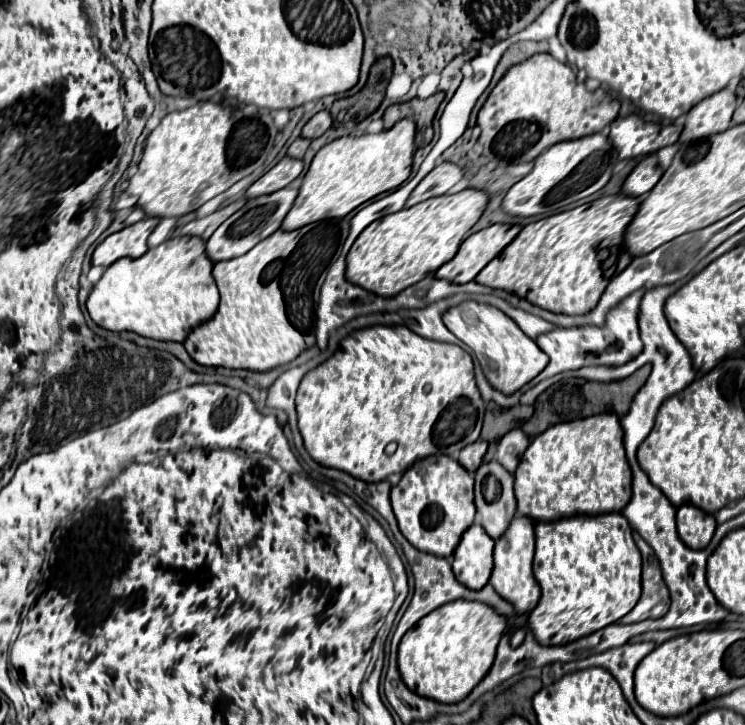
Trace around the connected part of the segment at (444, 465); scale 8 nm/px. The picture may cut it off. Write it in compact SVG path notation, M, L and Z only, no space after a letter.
M429 456L425 460L419 460L403 474L399 484L393 486L393 512L397 516L399 530L415 548L449 558L463 532L473 524L475 518L474 477L451 456Z

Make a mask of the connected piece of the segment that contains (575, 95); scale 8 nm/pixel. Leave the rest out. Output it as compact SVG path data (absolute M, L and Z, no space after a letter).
M541 52L511 66L491 90L477 116L481 128L479 144L493 168L505 166L511 160L527 162L561 140L573 140L603 130L617 114L617 98L609 96L603 88L589 90L585 82L575 78L575 72L567 64Z

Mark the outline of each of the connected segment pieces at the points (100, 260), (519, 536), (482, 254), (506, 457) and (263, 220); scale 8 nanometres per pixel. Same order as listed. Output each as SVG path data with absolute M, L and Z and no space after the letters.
M149 216L143 218L111 236L107 236L93 252L93 266L111 266L115 260L129 256L129 258L139 258L143 256L147 248L147 238L159 224L159 218Z
M529 516L513 518L509 528L495 542L495 566L489 582L505 600L515 604L515 612L519 614L533 610L541 598L541 588L533 576L533 552L535 552L535 522Z
M493 224L471 234L449 262L445 262L435 276L445 278L455 284L471 282L497 254L503 252L505 246L513 242L513 238L521 232L521 226L511 224Z
M513 428L511 432L507 432L501 440L499 440L499 446L497 446L497 460L509 470L509 472L515 472L523 452L527 450L529 446L529 436L523 434L521 428Z
M281 188L273 194L265 194L259 198L251 198L239 212L235 212L233 216L229 216L215 232L213 236L207 240L207 256L215 262L221 260L231 260L237 256L243 256L245 252L249 252L253 246L257 246L261 240L265 240L267 236L271 236L273 232L277 232L287 216L287 212L291 210L295 198L297 198L295 188Z

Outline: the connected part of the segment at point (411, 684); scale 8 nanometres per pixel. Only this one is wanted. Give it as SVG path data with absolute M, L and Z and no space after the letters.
M453 600L423 616L399 644L399 672L407 688L419 696L453 704L463 700L489 672L497 644L507 630L507 618L483 602Z

